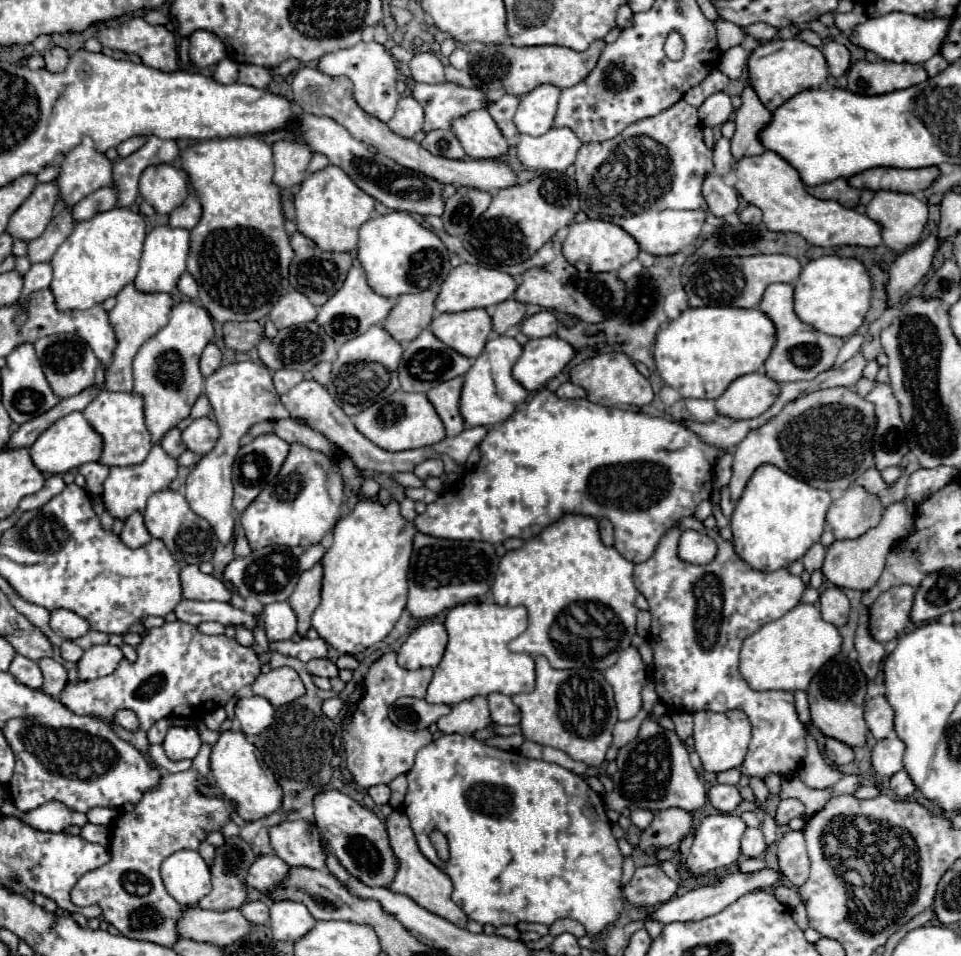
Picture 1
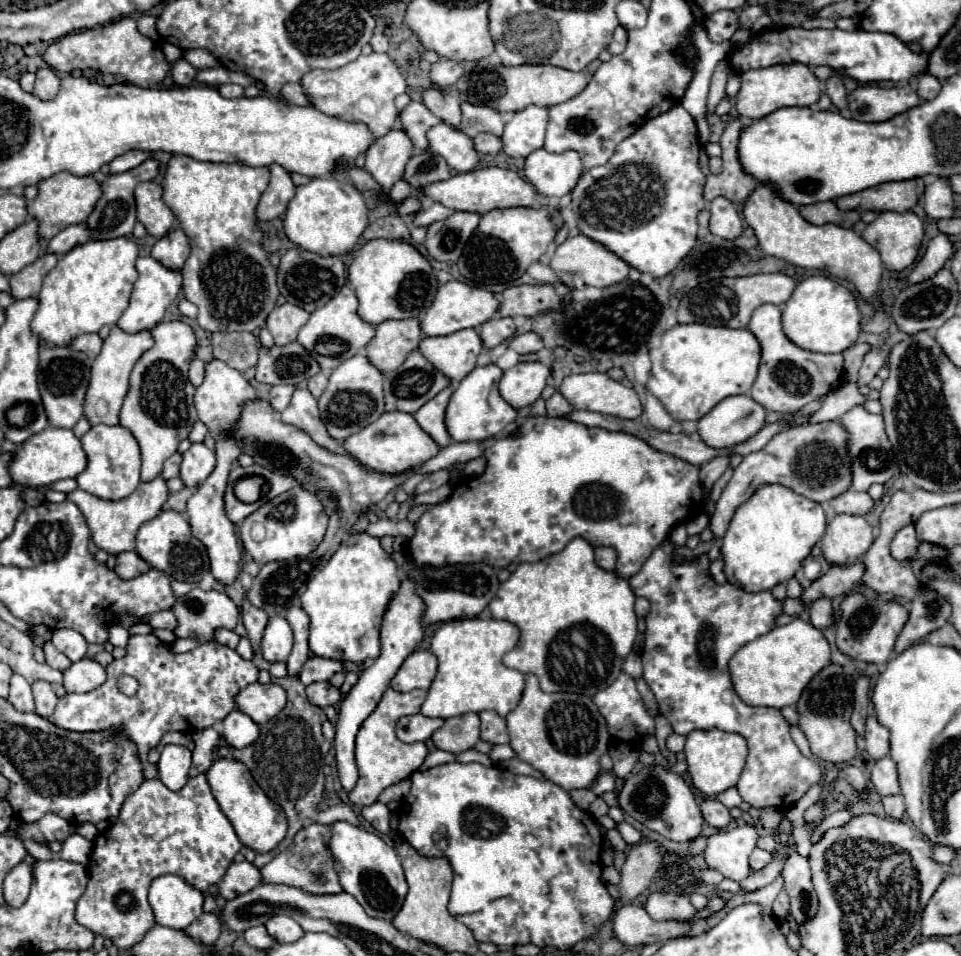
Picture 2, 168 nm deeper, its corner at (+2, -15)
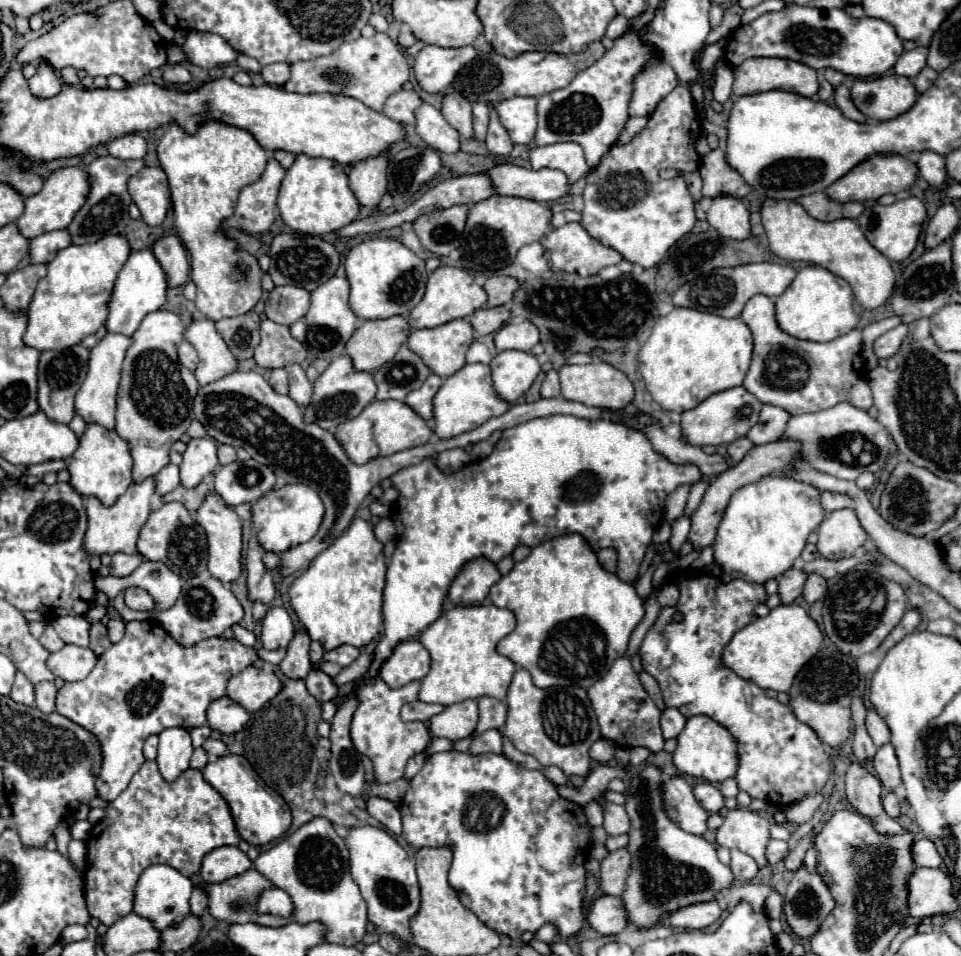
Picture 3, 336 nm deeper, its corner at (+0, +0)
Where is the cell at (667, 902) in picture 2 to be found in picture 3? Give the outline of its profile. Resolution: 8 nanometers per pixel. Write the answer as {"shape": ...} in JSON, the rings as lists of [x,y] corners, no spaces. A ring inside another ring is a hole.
{"shape":[[[711,901],[705,905],[689,905],[681,909],[681,913],[673,913],[669,921],[673,927],[679,927],[685,931],[699,931],[715,923],[719,917],[721,917],[721,907],[715,901]]]}

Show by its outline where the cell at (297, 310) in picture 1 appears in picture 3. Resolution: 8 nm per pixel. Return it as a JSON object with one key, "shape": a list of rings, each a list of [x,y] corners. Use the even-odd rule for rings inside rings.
{"shape":[[[275,287],[265,301],[265,315],[281,325],[293,325],[309,309],[309,291],[297,287]]]}

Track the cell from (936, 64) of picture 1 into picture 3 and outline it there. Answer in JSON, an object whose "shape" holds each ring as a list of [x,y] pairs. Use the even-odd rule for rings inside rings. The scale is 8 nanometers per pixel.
{"shape":[[[925,67],[915,79],[913,79],[913,85],[915,85],[915,89],[917,89],[917,93],[925,93],[931,85],[933,85],[933,81],[937,79],[937,73],[933,71],[933,69],[929,69],[929,67]]]}

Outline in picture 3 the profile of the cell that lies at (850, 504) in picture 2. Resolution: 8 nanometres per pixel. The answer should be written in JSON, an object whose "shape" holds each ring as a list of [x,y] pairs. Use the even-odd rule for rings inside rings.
{"shape":[[[821,493],[821,507],[829,513],[829,511],[837,511],[837,509],[845,509],[851,507],[853,503],[849,501],[849,497],[841,497],[837,493]]]}

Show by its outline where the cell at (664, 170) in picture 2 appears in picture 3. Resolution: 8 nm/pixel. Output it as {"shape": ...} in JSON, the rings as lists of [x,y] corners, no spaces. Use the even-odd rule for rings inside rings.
{"shape":[[[677,85],[651,113],[647,127],[631,143],[611,147],[601,165],[587,175],[581,225],[603,245],[617,249],[625,261],[655,267],[671,245],[695,225],[695,201],[683,179],[661,179],[661,169],[693,171],[699,167],[695,141],[701,135],[697,105],[685,85]]]}

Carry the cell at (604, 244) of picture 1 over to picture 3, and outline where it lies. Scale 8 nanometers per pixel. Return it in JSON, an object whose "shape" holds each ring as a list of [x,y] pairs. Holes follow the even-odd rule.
{"shape":[[[565,223],[559,229],[553,229],[551,233],[545,235],[543,239],[543,247],[547,251],[547,259],[551,263],[553,271],[577,271],[581,277],[589,277],[595,275],[599,269],[609,267],[609,265],[617,265],[619,261],[623,261],[621,253],[617,253],[611,247],[601,245],[597,239],[593,239],[583,227],[581,223]]]}

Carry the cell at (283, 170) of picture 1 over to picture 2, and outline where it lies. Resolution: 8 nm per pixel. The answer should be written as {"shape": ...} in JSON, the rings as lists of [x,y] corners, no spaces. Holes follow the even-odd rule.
{"shape":[[[271,164],[269,170],[271,170],[271,182],[257,206],[257,218],[261,222],[281,216],[287,210],[289,200],[295,196],[295,184],[291,180],[291,172],[287,172],[279,164]]]}

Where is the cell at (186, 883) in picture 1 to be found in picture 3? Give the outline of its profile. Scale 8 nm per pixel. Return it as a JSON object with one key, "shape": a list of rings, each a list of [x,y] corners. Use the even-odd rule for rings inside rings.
{"shape":[[[151,865],[145,869],[135,885],[135,895],[133,895],[133,913],[139,917],[147,919],[153,923],[157,931],[167,929],[171,925],[181,923],[189,915],[189,897],[193,891],[193,883],[189,877],[177,873],[169,865]]]}

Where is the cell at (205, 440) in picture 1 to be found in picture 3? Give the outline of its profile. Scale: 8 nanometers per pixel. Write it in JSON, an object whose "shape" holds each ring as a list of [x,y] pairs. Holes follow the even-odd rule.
{"shape":[[[211,437],[191,439],[187,443],[187,451],[183,453],[181,467],[181,485],[187,489],[197,487],[207,475],[211,475],[217,463],[217,443]]]}

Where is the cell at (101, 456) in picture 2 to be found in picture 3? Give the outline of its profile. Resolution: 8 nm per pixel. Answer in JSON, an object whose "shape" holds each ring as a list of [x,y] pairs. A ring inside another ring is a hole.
{"shape":[[[89,425],[79,441],[77,451],[65,459],[67,469],[71,473],[69,485],[81,495],[81,497],[97,497],[103,505],[113,505],[133,483],[131,469],[133,459],[129,457],[129,445],[117,437],[117,431],[101,429],[101,425]]]}

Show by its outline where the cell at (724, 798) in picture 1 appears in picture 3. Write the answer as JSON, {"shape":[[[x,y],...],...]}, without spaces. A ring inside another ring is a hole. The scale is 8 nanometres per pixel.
{"shape":[[[697,783],[693,785],[693,795],[701,803],[701,807],[709,813],[719,813],[723,809],[723,795],[711,783]]]}

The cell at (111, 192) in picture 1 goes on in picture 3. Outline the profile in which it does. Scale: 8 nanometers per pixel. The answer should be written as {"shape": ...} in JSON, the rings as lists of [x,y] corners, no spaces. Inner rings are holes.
{"shape":[[[53,231],[53,233],[43,233],[41,237],[31,239],[29,243],[29,261],[33,265],[37,263],[49,263],[53,261],[55,253],[69,247],[69,233],[65,231]]]}

